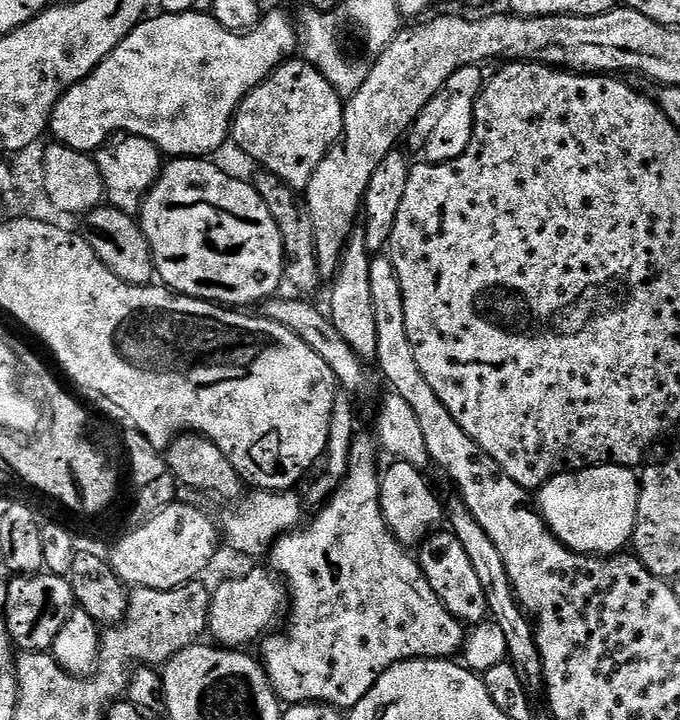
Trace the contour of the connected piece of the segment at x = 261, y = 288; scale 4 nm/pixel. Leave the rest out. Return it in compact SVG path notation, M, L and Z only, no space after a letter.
M172 158L163 165L159 178L156 179L154 187L148 191L148 196L144 200L144 205L140 207L138 219L140 229L144 231L144 237L148 240L148 245L152 251L152 262L154 272L157 277L160 276L165 285L171 291L181 296L192 296L196 300L211 300L213 304L221 306L231 306L233 309L240 310L245 306L243 304L256 304L275 297L280 288L280 284L285 283L284 278L284 239L278 230L278 222L270 218L270 210L266 210L266 202L257 194L255 187L244 180L239 180L236 176L231 176L228 172L223 172L220 168L212 165L213 161L208 158Z

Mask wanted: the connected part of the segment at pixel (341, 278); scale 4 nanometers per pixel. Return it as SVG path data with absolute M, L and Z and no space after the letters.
M353 231L348 237L348 244L344 253L340 255L340 266L336 269L331 281L332 293L328 296L327 315L333 326L346 338L348 345L365 362L375 361L378 350L378 326L374 319L374 297L370 290L370 266L374 259L373 253L368 251L363 231Z

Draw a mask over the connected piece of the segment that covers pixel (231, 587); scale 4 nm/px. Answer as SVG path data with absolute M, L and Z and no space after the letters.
M256 566L252 573L240 581L230 581L219 586L216 592L211 593L210 603L208 605L208 628L217 636L221 645L227 646L229 649L236 650L241 646L248 646L251 640L259 641L262 634L269 631L268 628L280 616L280 607L285 607L286 592L283 587L276 588L277 581L275 579L268 580L269 573L263 572L262 567Z

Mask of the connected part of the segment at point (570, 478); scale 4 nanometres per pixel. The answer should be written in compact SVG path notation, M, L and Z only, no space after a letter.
M598 464L595 468L583 468L581 472L563 472L560 476L550 477L538 490L538 511L548 524L548 529L573 552L614 556L631 545L639 493L640 481L632 468L624 468L620 464Z

